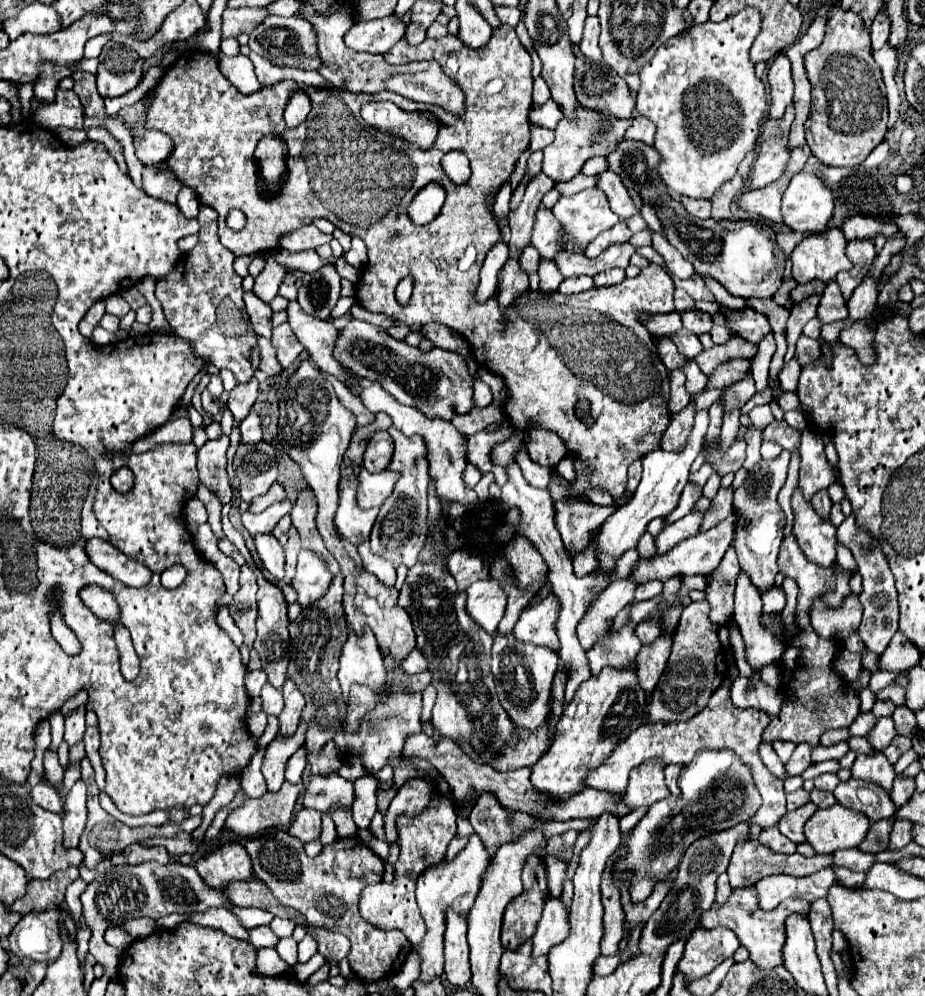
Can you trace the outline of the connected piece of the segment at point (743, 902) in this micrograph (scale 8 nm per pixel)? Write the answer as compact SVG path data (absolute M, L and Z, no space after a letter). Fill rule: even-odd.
M755 886L749 888L741 888L741 890L733 890L731 898L717 906L713 902L713 906L709 910L705 910L705 914L701 914L701 926L703 928L717 928L717 926L725 926L731 928L737 938L741 940L741 946L745 946L749 950L749 960L757 966L757 968L777 968L783 964L783 954L781 948L785 946L785 918L789 918L789 914L801 914L801 916L809 916L811 910L811 902L805 900L785 900L781 902L781 906L777 906L775 910L761 910L757 906L757 894L755 894Z

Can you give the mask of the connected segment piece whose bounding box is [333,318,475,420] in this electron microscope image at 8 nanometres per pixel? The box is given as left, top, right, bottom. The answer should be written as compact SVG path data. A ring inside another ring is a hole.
M351 318L351 322L339 330L337 342L333 344L333 356L353 374L379 382L397 402L421 410L427 418L451 420L453 416L467 414L475 408L473 402L473 376L467 370L467 358L443 348L433 348L421 352L415 346L409 346L401 340L391 338L383 328L367 324L363 320ZM429 368L433 380L429 386L423 384L423 372Z

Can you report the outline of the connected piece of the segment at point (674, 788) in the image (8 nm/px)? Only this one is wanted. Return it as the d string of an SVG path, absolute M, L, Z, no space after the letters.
M669 764L665 768L665 780L667 780L667 786L671 790L673 796L679 796L679 786L677 786L677 778L679 778L679 772L681 772L683 766L677 766L677 764Z

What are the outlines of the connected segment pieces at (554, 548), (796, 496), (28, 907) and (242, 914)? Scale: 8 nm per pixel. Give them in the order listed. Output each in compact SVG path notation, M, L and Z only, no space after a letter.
M509 464L507 466L507 476L509 476L509 480L503 486L503 502L509 508L517 508L519 510L521 518L519 518L517 530L519 530L521 536L525 536L529 542L535 544L535 548L539 550L539 554L547 562L547 566L549 566L549 582L551 582L551 588L553 588L555 596L559 598L559 606L561 606L559 620L557 620L557 636L559 636L559 642L561 642L559 658L571 666L569 680L567 680L567 686L565 686L565 702L571 702L571 698L573 698L575 690L579 688L579 684L585 682L591 676L591 670L589 670L587 658L585 658L585 650L577 642L575 626L583 618L583 614L585 614L589 602L595 598L595 594L601 592L601 590L605 590L613 581L627 578L640 557L637 550L629 550L617 561L613 575L610 573L592 572L578 578L573 574L571 558L567 556L561 536L557 528L555 528L555 510L553 510L553 502L551 502L549 492L529 486L525 482L523 474L521 474L521 468L517 464Z
M797 486L791 496L791 508L793 508L793 534L797 536L797 542L807 556L807 560L829 568L835 564L835 526L829 520L823 520L815 514L813 506L805 502L801 488Z
M69 866L69 870L61 870L61 874L53 874L53 878L37 880L29 878L27 882L27 894L19 898L17 902L9 904L7 908L11 912L27 914L27 912L45 912L47 908L55 906L57 902L63 902L65 888L79 876L75 866Z
M171 860L165 866L161 866L159 862L143 862L137 866L113 866L111 872L99 874L91 884L87 884L85 892L81 894L81 904L83 904L83 918L87 922L87 928L91 930L89 952L97 958L99 964L105 966L107 980L115 978L117 974L119 950L103 948L103 932L109 926L119 924L123 916L129 912L137 912L137 916L149 916L157 920L173 912L195 914L195 912L205 912L209 908L227 908L233 914L237 914L237 918L241 920L245 928L271 924L271 920L275 918L269 912L259 910L259 908L237 908L229 904L225 894L221 894L221 890L207 886L193 866L185 866L175 860Z

